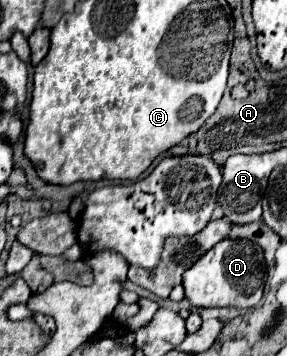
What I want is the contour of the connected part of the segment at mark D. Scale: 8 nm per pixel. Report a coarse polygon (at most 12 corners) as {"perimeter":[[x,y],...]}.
{"perimeter":[[221,240],[183,276],[197,308],[251,308],[263,250]]}

